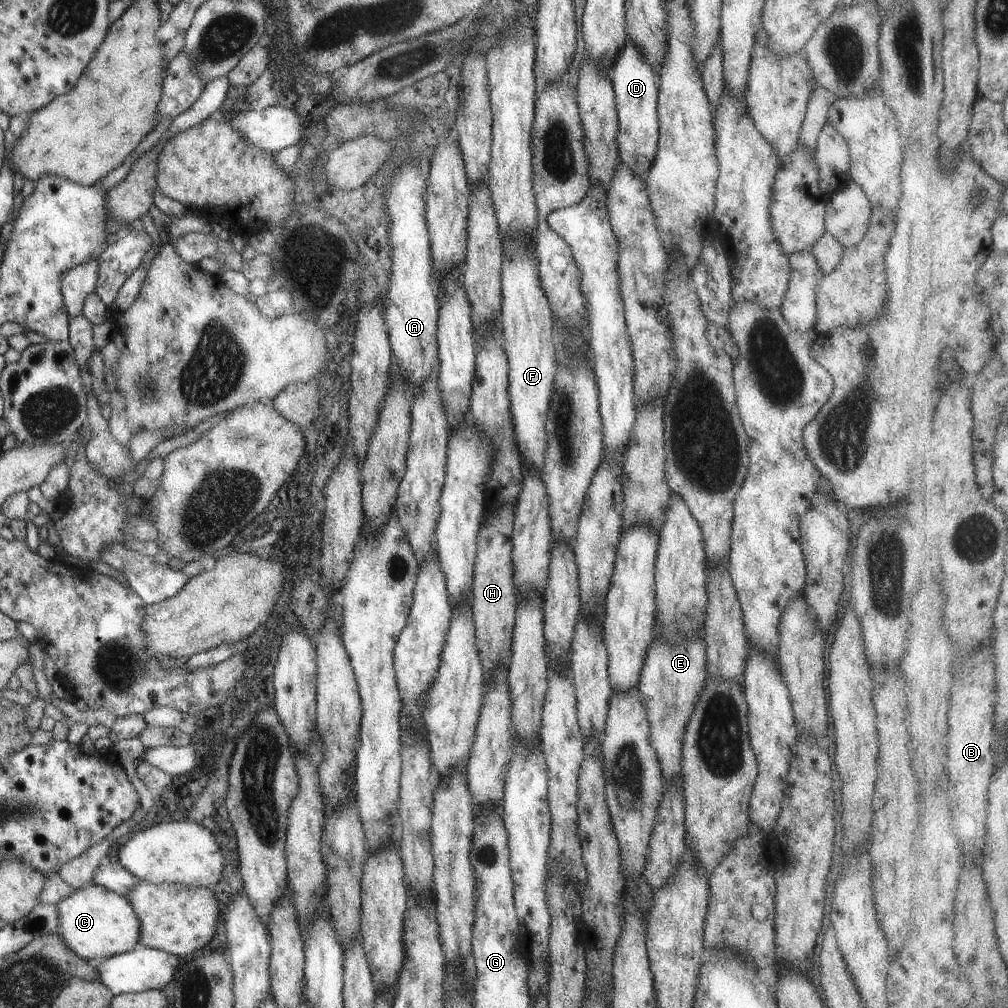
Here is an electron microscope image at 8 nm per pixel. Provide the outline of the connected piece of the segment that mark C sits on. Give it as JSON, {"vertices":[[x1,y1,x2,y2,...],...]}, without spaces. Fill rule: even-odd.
{"vertices":[[88,883,75,889,73,894,61,898,55,904,55,912,57,926,53,933,59,936,59,940,63,940,69,952,87,962,94,963,107,956,137,948,137,916,133,914,133,908,123,895,119,896,115,892,105,890,103,886]]}

